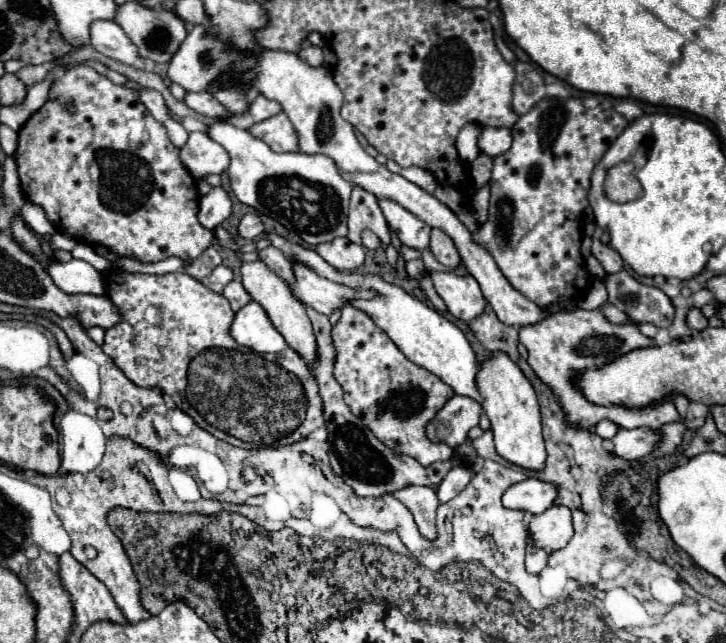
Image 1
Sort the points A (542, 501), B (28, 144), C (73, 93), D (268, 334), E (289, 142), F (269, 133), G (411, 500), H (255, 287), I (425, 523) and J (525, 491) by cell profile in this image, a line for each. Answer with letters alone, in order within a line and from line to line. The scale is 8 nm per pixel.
A J
B C
D
E F
G I
H

